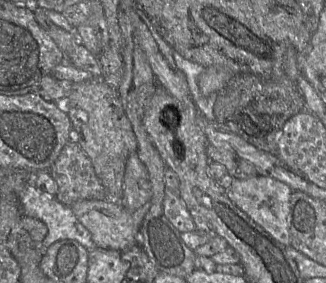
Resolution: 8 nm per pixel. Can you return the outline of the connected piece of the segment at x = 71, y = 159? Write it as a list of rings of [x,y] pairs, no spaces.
[[[75,139],[63,147],[49,173],[57,184],[56,198],[65,206],[80,200],[107,199],[89,158]]]

